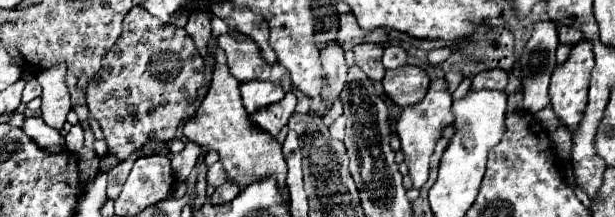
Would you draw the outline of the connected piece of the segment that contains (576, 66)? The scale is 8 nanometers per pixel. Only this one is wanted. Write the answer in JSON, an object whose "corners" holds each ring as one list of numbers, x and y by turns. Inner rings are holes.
{"corners":[[586,39,572,47,570,57,566,63,554,69,554,77,550,83,550,97,552,109,560,117,560,121,574,131,584,115,588,103,588,87,590,87,590,73,594,69,594,53]]}

